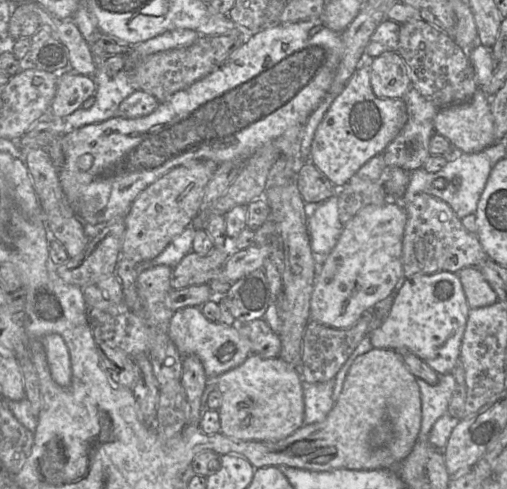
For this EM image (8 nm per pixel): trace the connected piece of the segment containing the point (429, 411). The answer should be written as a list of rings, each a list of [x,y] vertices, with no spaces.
[[[453,373],[438,374],[438,383],[429,385],[422,379],[416,379],[421,396],[422,420],[417,441],[429,442],[428,437],[434,423],[448,413],[448,407],[454,392],[455,382]]]

